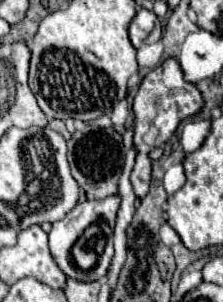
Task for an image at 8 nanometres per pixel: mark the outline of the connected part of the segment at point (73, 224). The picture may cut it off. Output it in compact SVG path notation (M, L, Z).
M119 194L111 196L111 198L105 198L105 200L87 200L87 202L79 202L63 220L55 222L53 224L53 230L49 232L49 252L53 256L53 260L57 262L57 266L61 268L61 272L67 276L67 278L73 278L73 280L81 280L81 282L95 282L95 280L103 280L105 274L107 274L107 268L111 264L111 258L113 258L113 238L109 236L107 238L107 246L105 246L105 252L99 256L99 264L89 270L89 272L83 272L79 268L73 268L69 262L67 262L67 254L71 250L71 246L77 242L77 238L83 234L85 228L89 228L91 224L103 220L111 230L115 226L115 214L119 210Z

